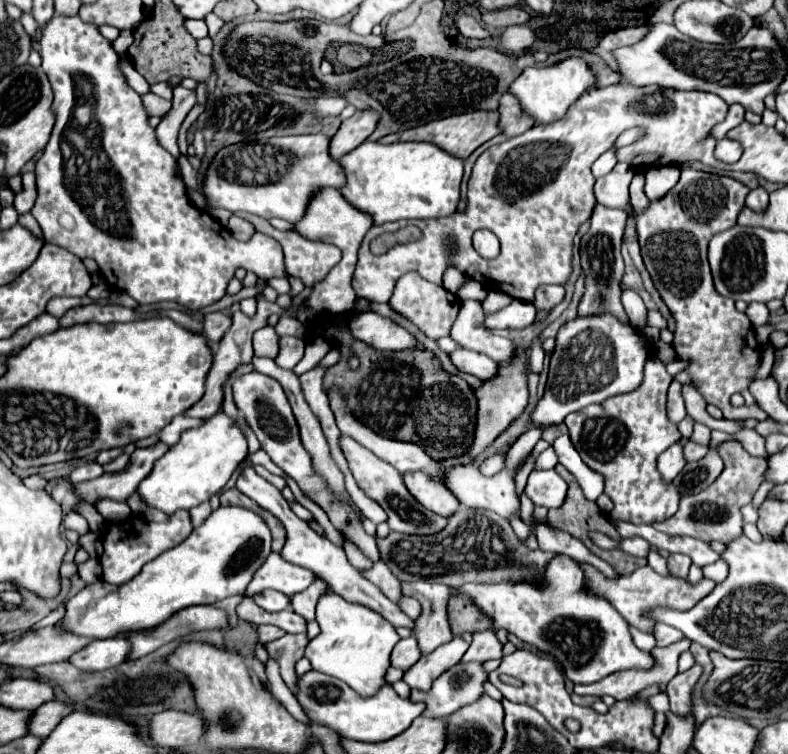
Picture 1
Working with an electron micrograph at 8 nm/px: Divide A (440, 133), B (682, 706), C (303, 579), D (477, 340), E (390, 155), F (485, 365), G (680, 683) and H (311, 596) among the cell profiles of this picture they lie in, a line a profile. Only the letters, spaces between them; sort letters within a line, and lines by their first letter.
A
B G
C
D
E
F
H

